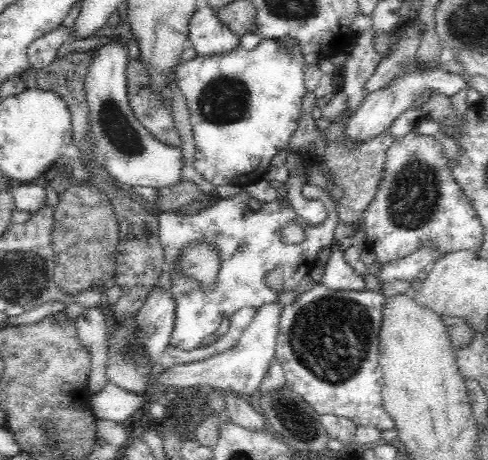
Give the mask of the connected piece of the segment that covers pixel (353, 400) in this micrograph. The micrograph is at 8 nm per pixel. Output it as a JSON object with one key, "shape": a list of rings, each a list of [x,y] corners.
{"shape":[[[316,282],[311,289],[298,295],[296,300],[289,305],[282,307],[282,312],[279,316],[279,334],[277,336],[275,356],[282,364],[283,373],[286,379],[286,386],[296,394],[300,395],[308,406],[312,407],[319,415],[330,414],[339,417],[350,419],[357,427],[371,426],[383,430],[394,430],[395,424],[393,418],[385,411],[382,400],[382,381],[383,370],[380,364],[380,340],[379,331],[381,330],[384,302],[386,302],[387,295],[384,292],[374,292],[373,290],[332,290],[326,286]]]}

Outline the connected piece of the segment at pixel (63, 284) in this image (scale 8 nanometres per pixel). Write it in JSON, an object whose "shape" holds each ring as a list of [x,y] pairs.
{"shape":[[[70,185],[67,190],[58,194],[52,226],[55,260],[53,281],[61,291],[71,295],[91,292],[114,277],[119,226],[113,206],[105,193],[94,185]]]}

